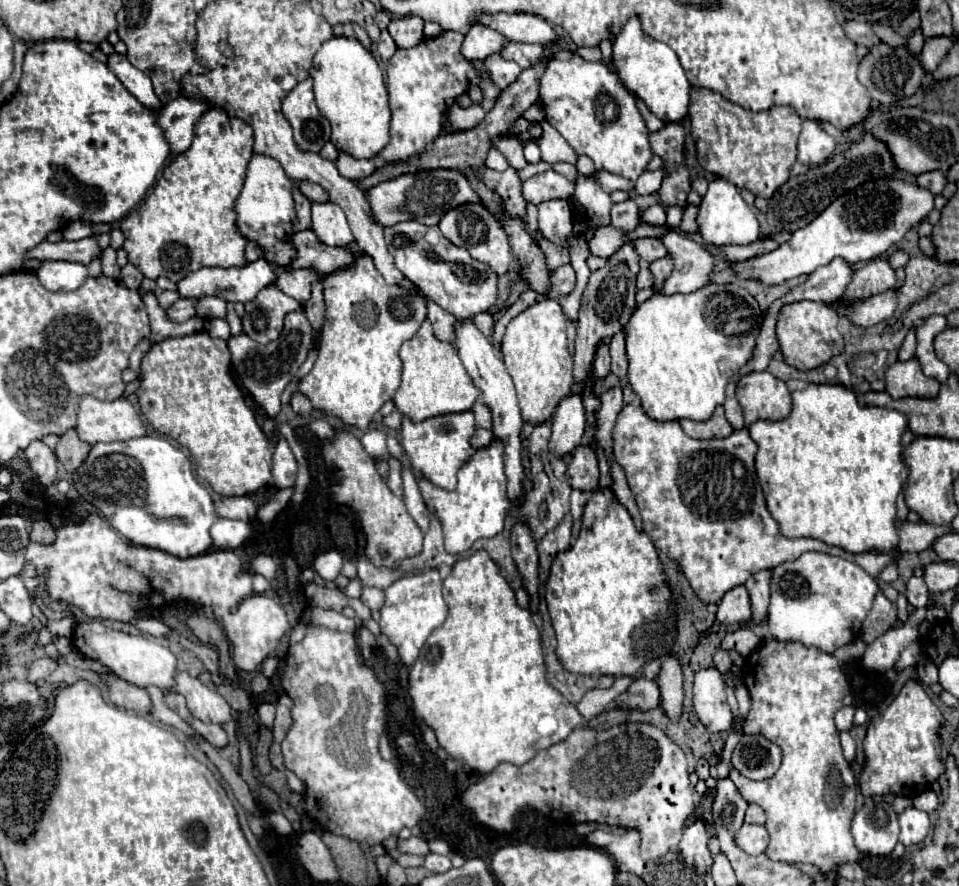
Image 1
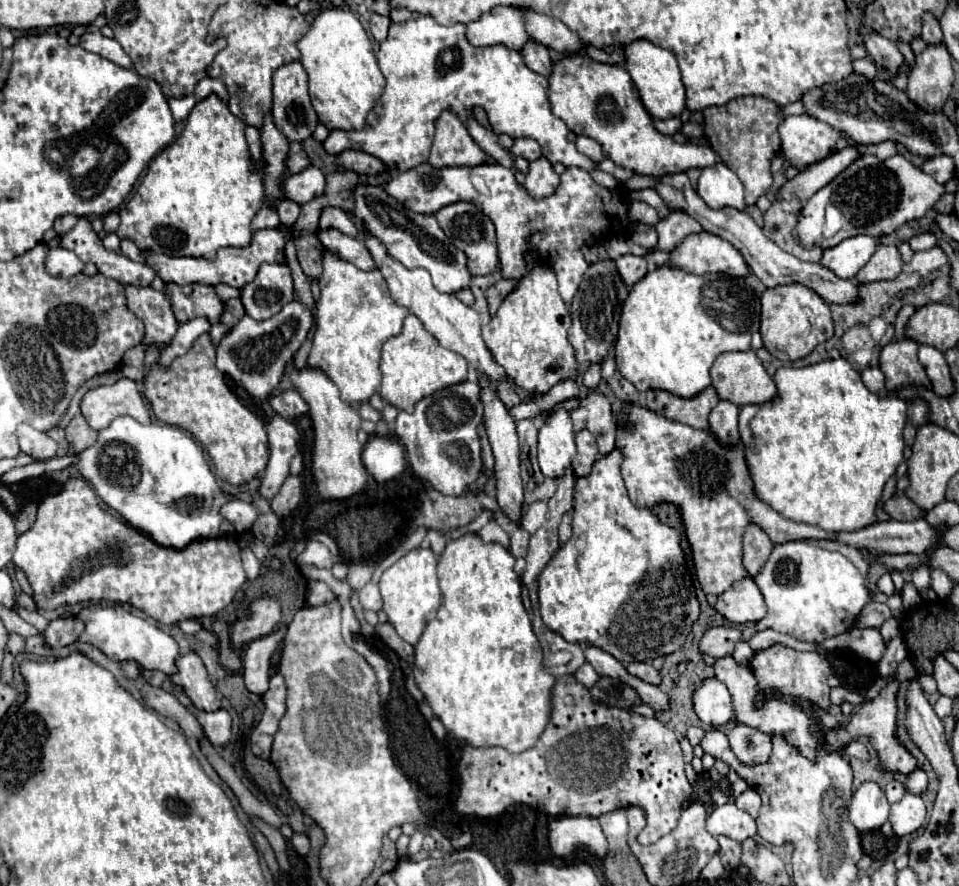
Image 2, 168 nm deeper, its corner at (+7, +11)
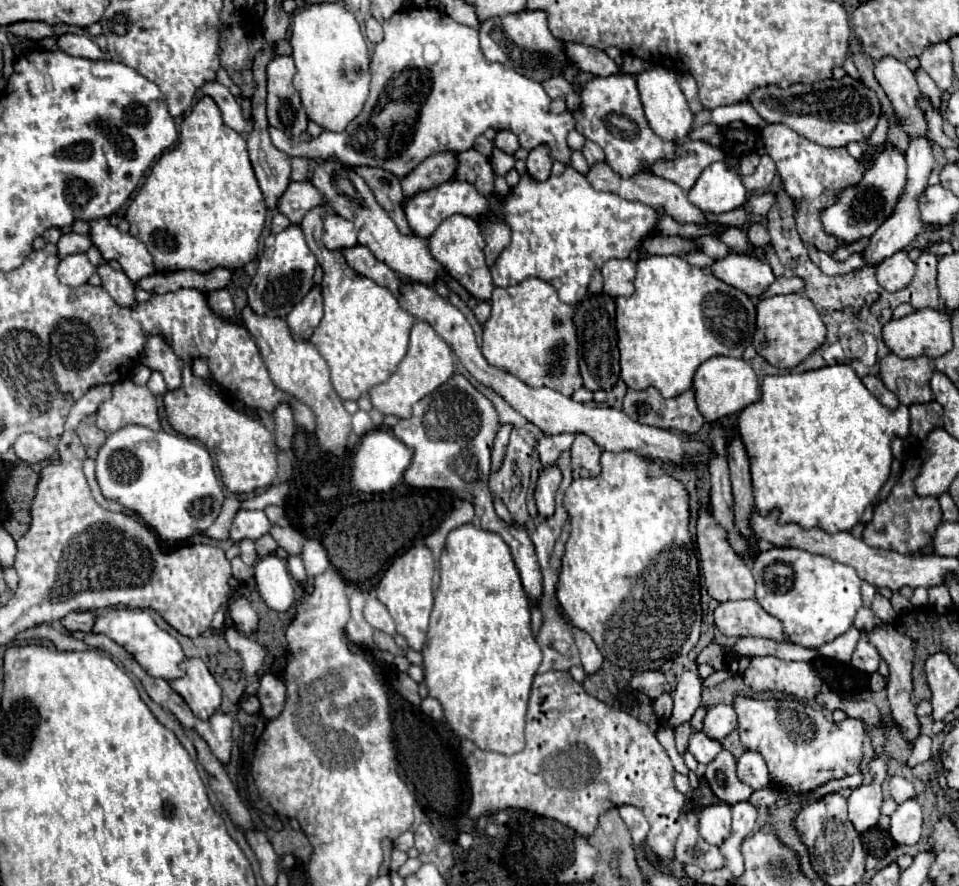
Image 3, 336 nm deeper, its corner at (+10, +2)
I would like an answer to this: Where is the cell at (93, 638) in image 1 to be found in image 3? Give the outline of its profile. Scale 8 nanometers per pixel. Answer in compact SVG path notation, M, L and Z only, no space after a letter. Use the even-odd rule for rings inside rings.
M110 608L102 612L96 622L92 632L96 634L106 634L110 640L120 644L136 662L154 678L164 678L164 680L176 680L180 678L180 668L178 664L184 660L184 652L174 636L168 632L160 630L152 616L146 610L128 610L128 608Z

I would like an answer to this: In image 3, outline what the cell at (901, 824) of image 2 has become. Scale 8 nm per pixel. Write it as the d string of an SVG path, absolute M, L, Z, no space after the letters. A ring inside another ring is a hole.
M914 800L902 802L890 816L890 836L898 844L916 844L922 836L922 808Z

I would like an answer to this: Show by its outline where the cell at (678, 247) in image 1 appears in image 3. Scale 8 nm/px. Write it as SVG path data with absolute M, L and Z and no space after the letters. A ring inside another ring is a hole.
M734 252L728 254L726 258L714 260L706 270L712 272L718 280L736 286L754 300L762 296L768 290L768 286L774 282L774 274L768 262Z

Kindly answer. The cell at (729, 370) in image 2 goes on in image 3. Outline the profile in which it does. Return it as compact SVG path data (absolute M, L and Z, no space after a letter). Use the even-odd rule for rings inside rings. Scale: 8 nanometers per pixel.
M714 356L706 360L694 374L694 392L706 422L716 422L724 416L742 412L746 406L760 402L760 384L752 366L740 358Z

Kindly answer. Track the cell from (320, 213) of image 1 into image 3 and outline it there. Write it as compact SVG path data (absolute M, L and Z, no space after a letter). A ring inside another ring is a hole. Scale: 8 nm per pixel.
M332 210L324 218L324 232L322 232L322 242L328 246L328 250L344 250L356 246L356 230L352 222L346 218L340 218Z

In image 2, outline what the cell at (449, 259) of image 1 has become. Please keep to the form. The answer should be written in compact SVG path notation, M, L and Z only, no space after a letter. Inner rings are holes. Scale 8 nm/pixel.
M353 185L351 195L355 199L355 217L363 221L363 231L377 237L389 251L391 257L401 261L407 269L423 267L433 277L433 285L443 293L455 293L459 289L465 289L471 281L471 275L467 271L467 257L463 251L459 251L443 233L443 229L437 225L437 219L433 215L419 215L403 207L399 201L395 201L391 195L381 189L383 185Z

